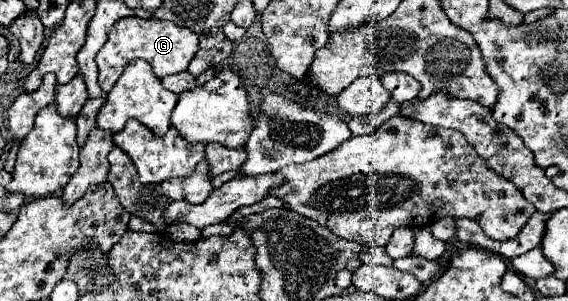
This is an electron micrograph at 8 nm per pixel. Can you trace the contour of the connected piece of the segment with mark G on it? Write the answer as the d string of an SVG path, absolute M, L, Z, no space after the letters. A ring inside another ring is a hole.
M135 16L121 18L111 28L105 46L97 54L99 86L107 94L113 88L113 84L117 82L117 78L123 74L125 66L137 58L147 60L153 66L153 72L157 78L165 78L169 74L179 74L179 72L187 70L189 62L197 54L197 48L199 48L197 34L185 26L177 26L173 22L155 20L155 18L151 18L151 20L141 20Z

